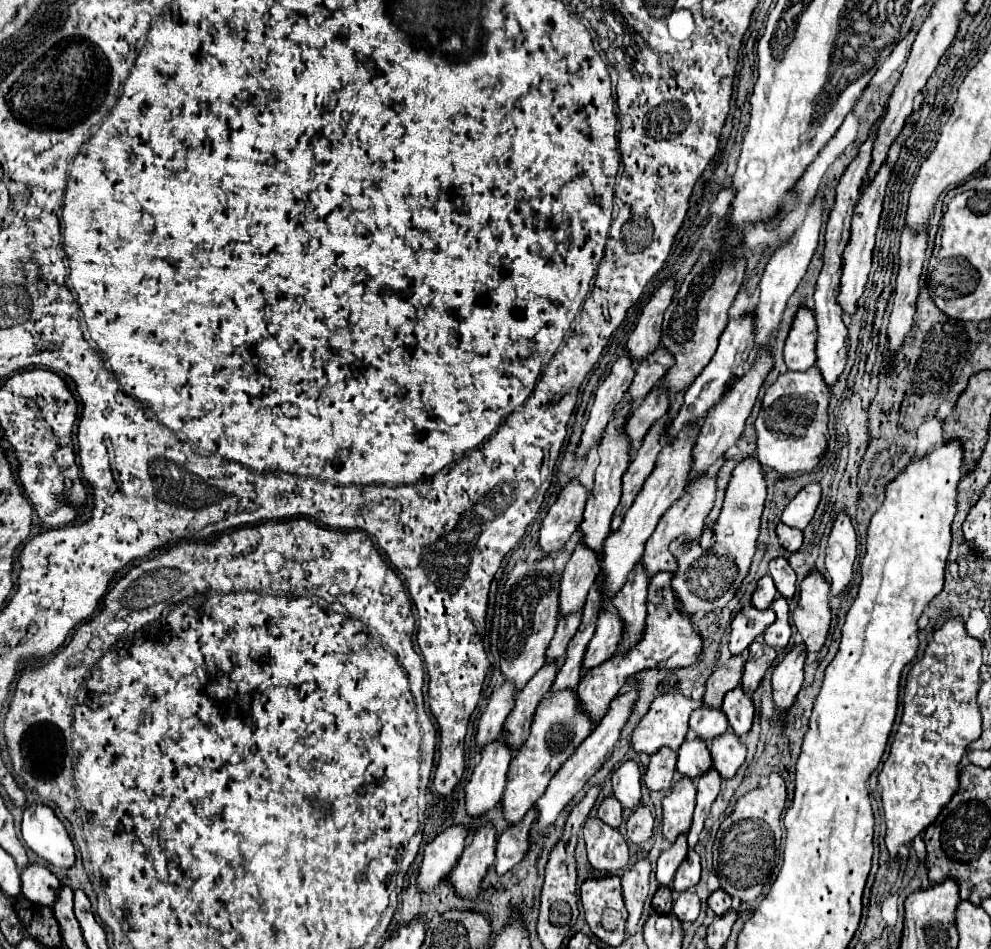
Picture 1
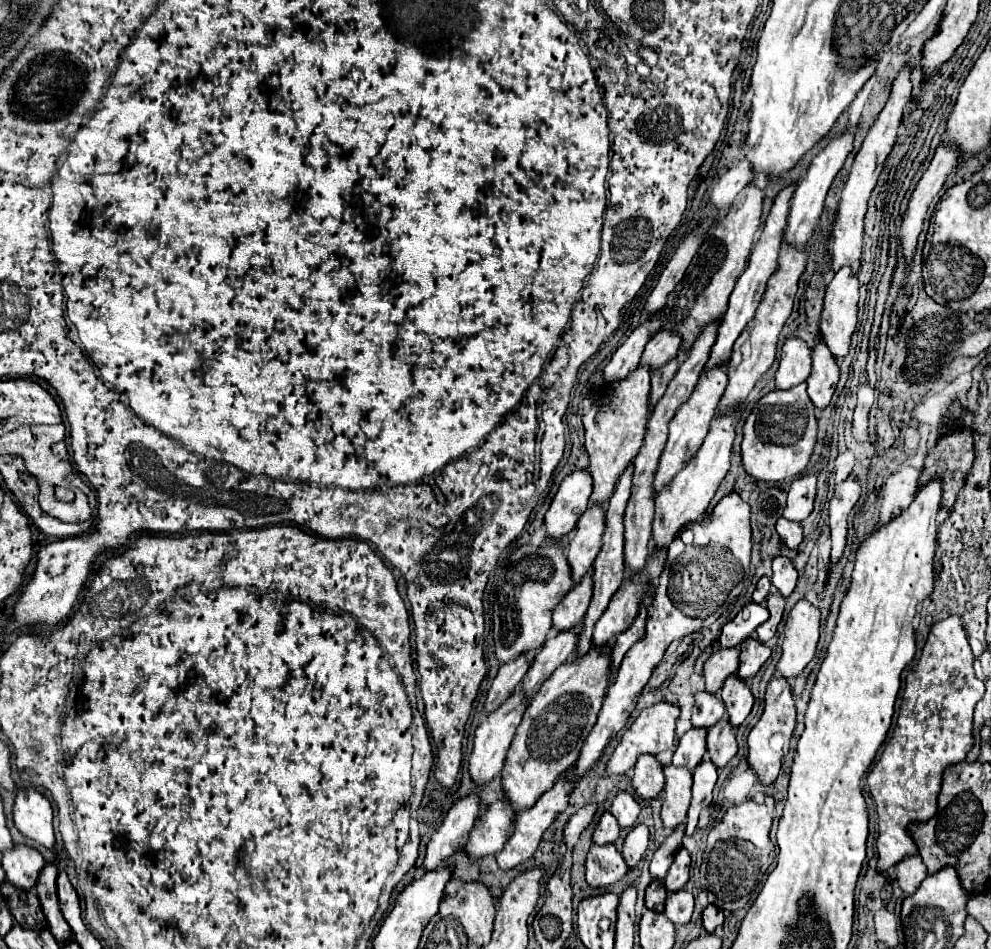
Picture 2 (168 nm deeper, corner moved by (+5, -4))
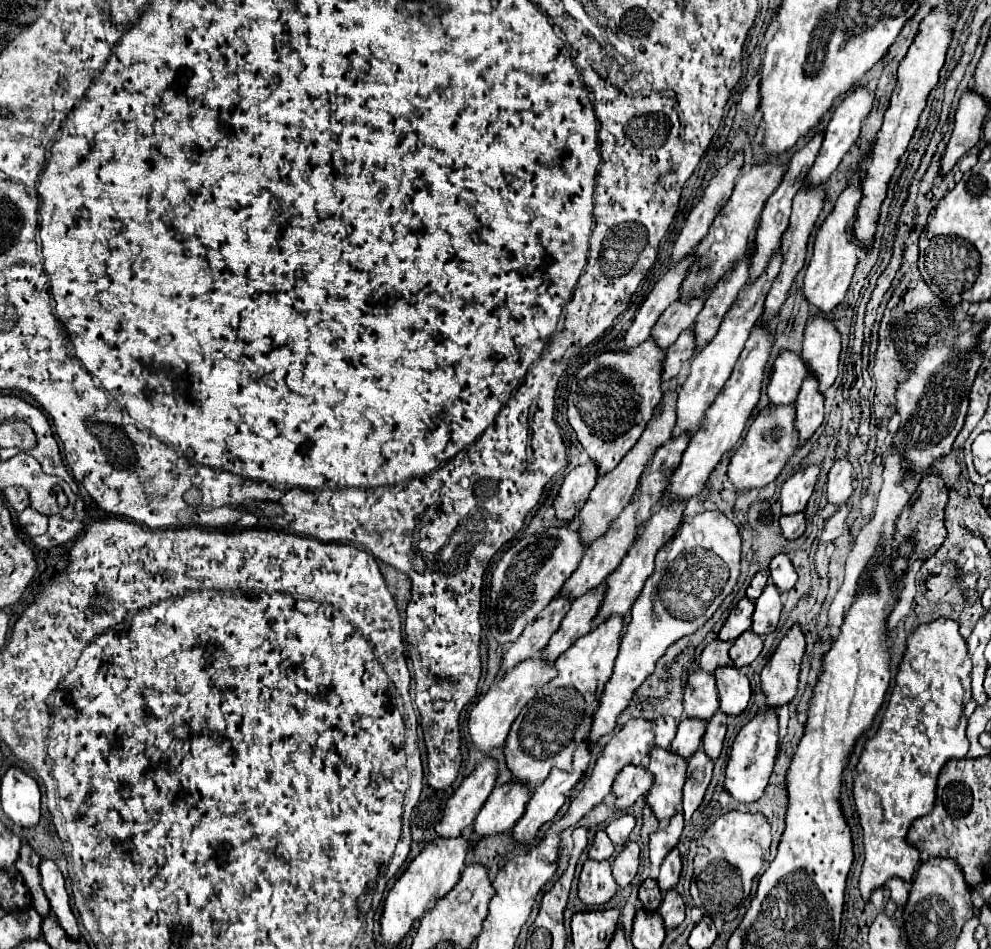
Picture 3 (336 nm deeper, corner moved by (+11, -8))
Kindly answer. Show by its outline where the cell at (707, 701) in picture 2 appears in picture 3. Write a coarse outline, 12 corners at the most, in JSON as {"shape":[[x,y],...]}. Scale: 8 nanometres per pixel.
{"shape":[[713,673],[689,675],[683,707],[687,717],[709,721],[717,713]]}

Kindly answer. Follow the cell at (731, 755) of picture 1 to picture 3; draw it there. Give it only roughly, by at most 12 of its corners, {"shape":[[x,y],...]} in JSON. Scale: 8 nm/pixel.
{"shape":[[717,711],[707,721],[703,749],[717,759],[723,749],[727,715]]}

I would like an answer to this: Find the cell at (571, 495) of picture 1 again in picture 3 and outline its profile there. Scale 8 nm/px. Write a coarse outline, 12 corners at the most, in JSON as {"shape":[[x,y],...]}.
{"shape":[[593,461],[575,467],[555,499],[557,519],[571,521],[597,481]]}

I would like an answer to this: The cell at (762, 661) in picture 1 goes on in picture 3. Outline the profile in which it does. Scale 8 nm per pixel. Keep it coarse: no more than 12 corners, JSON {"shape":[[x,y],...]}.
{"shape":[[745,631],[729,649],[737,669],[753,663],[763,649],[761,637]]}

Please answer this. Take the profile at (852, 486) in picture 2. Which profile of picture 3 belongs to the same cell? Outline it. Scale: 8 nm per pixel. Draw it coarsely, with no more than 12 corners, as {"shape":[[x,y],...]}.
{"shape":[[847,457],[829,469],[827,499],[845,505],[853,493],[853,465]]}

